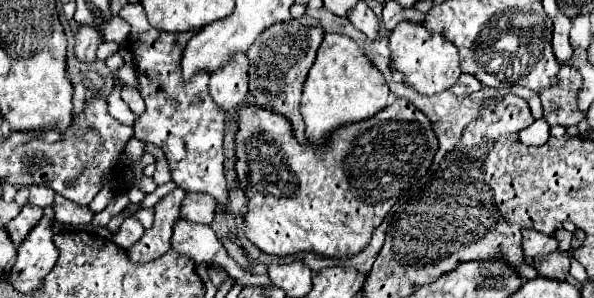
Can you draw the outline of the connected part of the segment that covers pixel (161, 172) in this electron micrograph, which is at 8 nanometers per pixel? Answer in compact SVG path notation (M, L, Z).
M144 144L144 152L146 154L152 154L154 156L154 164L156 164L156 172L154 172L154 182L156 184L164 184L164 182L170 182L170 166L168 166L168 160L164 158L164 152L158 148L158 146L152 146L152 144Z

